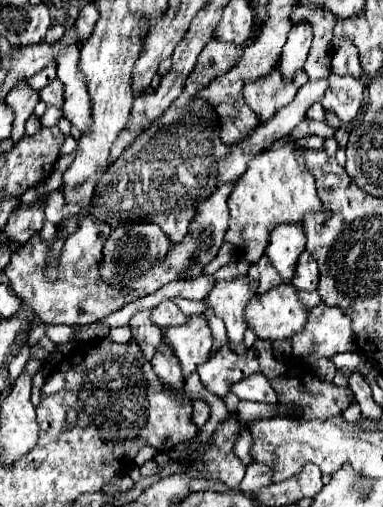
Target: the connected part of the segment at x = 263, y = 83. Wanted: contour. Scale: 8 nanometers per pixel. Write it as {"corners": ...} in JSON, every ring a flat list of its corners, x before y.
{"corners":[[276,70,268,74,268,78,260,78,260,82,248,82,244,86,244,100,248,106,266,122,274,112,294,100,298,86,294,82,286,82,284,76]]}

